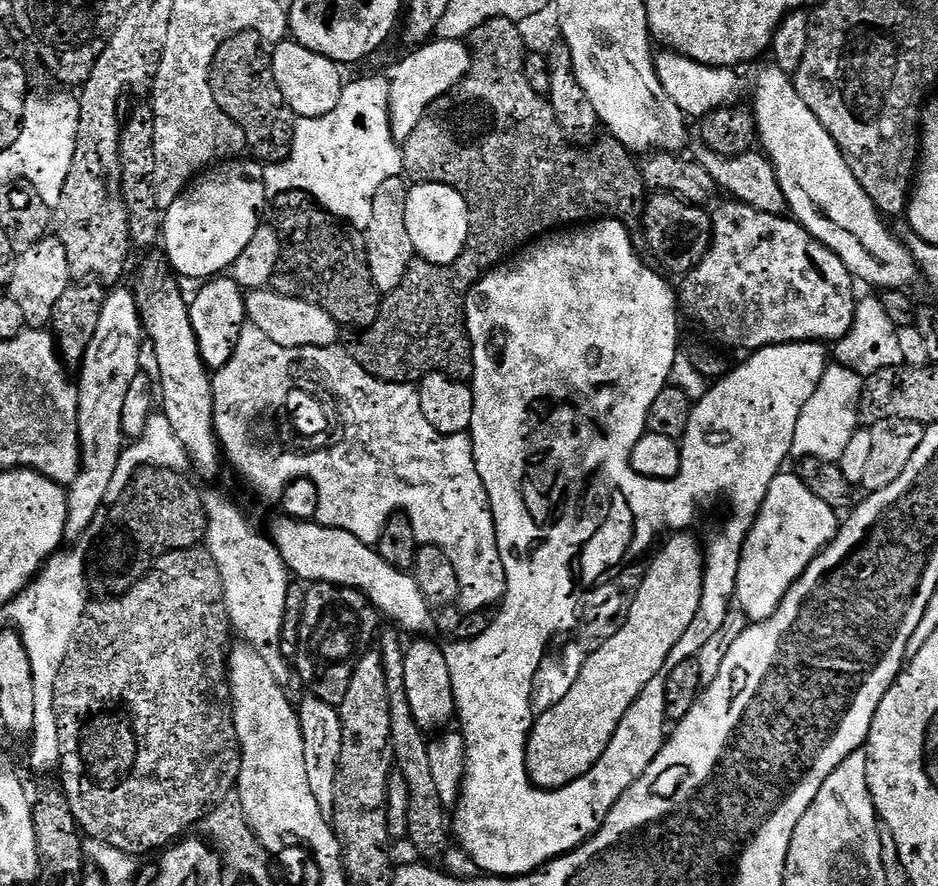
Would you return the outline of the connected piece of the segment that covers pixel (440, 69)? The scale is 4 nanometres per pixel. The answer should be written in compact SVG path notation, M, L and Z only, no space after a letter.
M438 40L424 42L417 52L404 56L396 64L396 77L391 77L389 90L389 118L392 127L392 139L406 142L418 122L424 119L428 100L440 100L451 88L460 84L464 75L467 77L474 68L474 56L464 40Z

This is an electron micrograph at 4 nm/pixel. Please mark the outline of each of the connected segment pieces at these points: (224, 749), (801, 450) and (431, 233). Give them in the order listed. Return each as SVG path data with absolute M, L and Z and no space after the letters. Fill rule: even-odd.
M204 546L167 552L153 563L152 569L126 595L100 598L92 603L85 607L84 615L80 617L80 625L74 630L74 638L66 650L58 682L54 686L54 710L60 739L59 783L64 796L70 802L70 810L79 831L85 837L100 839L127 855L143 858L147 852L155 853L188 834L183 832L190 831L195 824L197 827L207 818L208 812L214 810L222 802L222 798L237 787L240 779L240 743L232 717L232 689L228 687L228 639L233 639L234 629L228 620L224 583L218 574L218 566ZM94 664L96 680L90 678L94 672Z
M832 362L818 382L810 402L802 406L802 415L798 418L798 430L794 430L794 442L791 455L797 461L806 457L839 461L842 450L850 443L850 438L858 431L858 409L864 395L865 377L846 366Z
M416 182L406 198L406 231L410 234L413 253L431 264L453 264L464 252L472 229L472 214L466 198L445 184Z

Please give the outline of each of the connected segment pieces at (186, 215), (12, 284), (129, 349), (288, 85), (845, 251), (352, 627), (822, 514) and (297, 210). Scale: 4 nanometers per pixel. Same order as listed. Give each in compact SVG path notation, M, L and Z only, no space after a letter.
M233 158L231 160L225 160L205 171L203 174L196 177L183 192L180 193L180 197L174 201L174 203L167 208L164 212L164 231L162 233L162 252L166 257L171 271L175 273L177 277L183 278L185 276L188 280L196 280L195 282L204 282L209 278L215 278L221 274L227 273L231 269L233 262L238 258L238 254L242 254L242 250L246 250L246 245L249 244L250 238L254 238L254 230L260 227L262 223L262 217L260 217L260 211L265 211L266 197L264 195L263 184L263 167L255 159L247 158Z
M45 235L43 240L37 240L34 244L29 244L23 249L25 252L15 257L12 265L12 277L8 283L7 295L14 302L18 302L18 307L22 310L22 318L28 328L47 329L52 322L54 306L58 306L58 298L66 294L68 285L73 279L70 264L66 258L66 248L62 242L56 239L55 235Z
M116 286L104 297L102 318L98 318L98 330L78 365L78 434L80 435L80 473L67 489L69 541L75 542L85 535L92 519L106 504L106 489L114 470L118 470L118 458L124 453L126 439L122 430L122 406L130 382L142 372L140 343L145 343L146 333L140 322L140 307L131 287Z
M292 38L275 45L270 55L278 90L282 90L282 98L295 116L318 118L329 114L338 105L346 80L340 77L341 65L337 61L326 58L322 52L310 50L307 44Z
M769 66L756 80L756 131L758 144L778 174L778 186L782 186L782 194L788 203L787 211L791 219L806 231L822 246L826 246L847 266L857 281L865 280L873 284L876 290L885 288L907 289L908 284L918 280L916 260L912 257L912 249L904 244L888 229L889 221L877 210L870 194L862 190L858 178L848 165L848 159L840 152L840 147L830 138L826 126L818 122L814 110L802 102L793 77L780 68Z
M313 584L305 591L304 597L306 606L294 657L294 672L300 675L311 695L339 706L342 698L346 698L346 686L354 674L354 666L377 639L376 627L382 624L382 617L363 592L353 588Z
M781 471L779 476L770 482L766 490L766 502L762 502L762 510L756 515L754 526L749 530L744 539L742 558L738 566L738 578L736 579L736 595L734 597L738 608L745 612L749 621L755 622L770 618L790 590L794 582L798 582L800 575L814 562L814 558L836 536L838 527L837 509L826 506L822 498L810 494L810 490L800 480L799 475Z
M298 190L272 198L270 212L271 208L270 223L280 239L280 261L272 276L271 291L326 310L345 329L373 327L382 293L372 281L365 237Z

